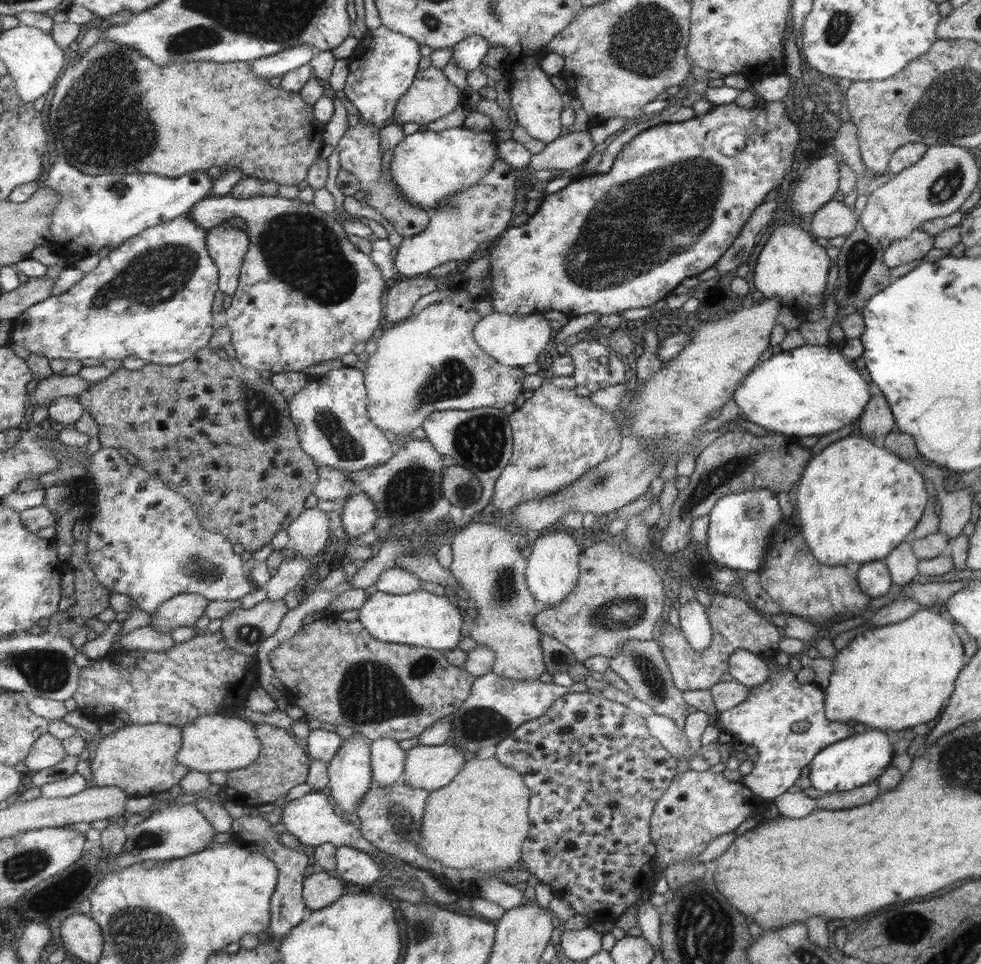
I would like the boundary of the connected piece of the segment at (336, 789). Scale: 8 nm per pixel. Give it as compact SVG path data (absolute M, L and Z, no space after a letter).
M355 733L342 740L342 747L327 766L328 793L345 814L356 813L356 806L370 790L373 766L370 766L370 748L362 734Z

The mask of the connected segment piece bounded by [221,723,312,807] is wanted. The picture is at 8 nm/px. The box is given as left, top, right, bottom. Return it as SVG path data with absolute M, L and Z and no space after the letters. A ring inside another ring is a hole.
M258 723L258 738L262 741L260 757L253 765L240 770L229 770L226 786L221 793L242 807L258 807L285 798L291 788L307 781L312 760L294 741L289 730L267 723Z

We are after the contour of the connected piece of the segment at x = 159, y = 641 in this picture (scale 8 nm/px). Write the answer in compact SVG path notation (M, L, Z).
M149 625L132 630L121 638L120 643L126 651L163 652L175 646L170 635L157 632Z

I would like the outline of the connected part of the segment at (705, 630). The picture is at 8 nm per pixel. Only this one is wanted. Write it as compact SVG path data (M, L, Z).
M696 598L680 607L680 628L696 653L704 651L712 643L713 633L707 610Z

